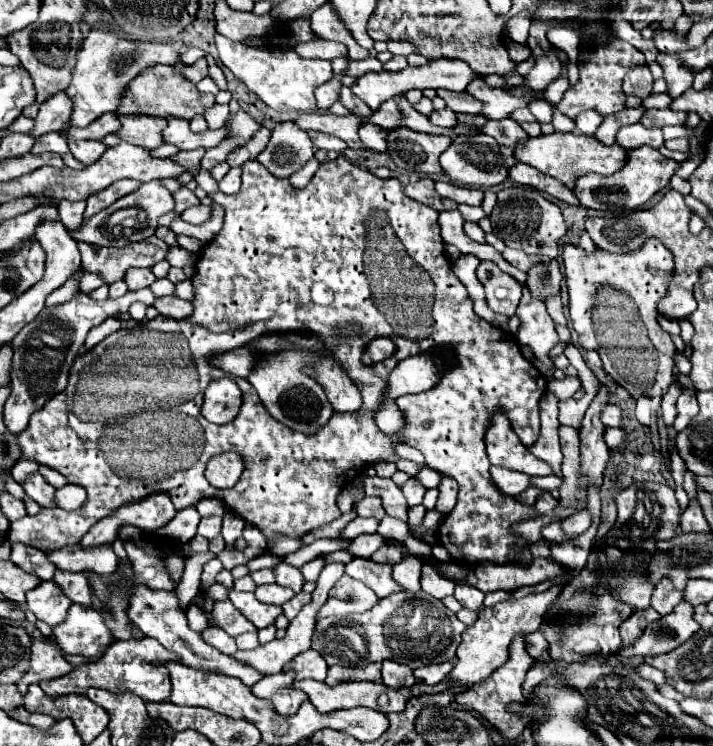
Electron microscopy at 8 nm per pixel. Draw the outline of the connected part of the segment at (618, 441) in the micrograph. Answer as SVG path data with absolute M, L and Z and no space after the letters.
M607 428L605 442L607 442L607 446L609 446L611 450L619 448L619 446L623 444L623 440L625 440L625 432L623 432L621 428Z

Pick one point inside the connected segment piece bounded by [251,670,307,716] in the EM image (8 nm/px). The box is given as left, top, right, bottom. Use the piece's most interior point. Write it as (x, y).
(278, 688)

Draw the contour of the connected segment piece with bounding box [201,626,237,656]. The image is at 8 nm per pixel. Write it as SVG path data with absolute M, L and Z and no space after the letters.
M205 628L203 632L201 632L201 638L207 642L207 644L211 644L211 646L215 646L217 650L221 650L223 654L235 654L235 650L237 650L237 646L235 646L235 638L233 636L229 636L227 632L223 632L221 628Z

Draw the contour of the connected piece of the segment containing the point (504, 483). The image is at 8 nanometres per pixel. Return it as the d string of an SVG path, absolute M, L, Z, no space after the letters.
M491 466L491 478L499 490L505 490L505 494L521 494L531 486L533 476L517 472L517 470L507 470L503 466Z

